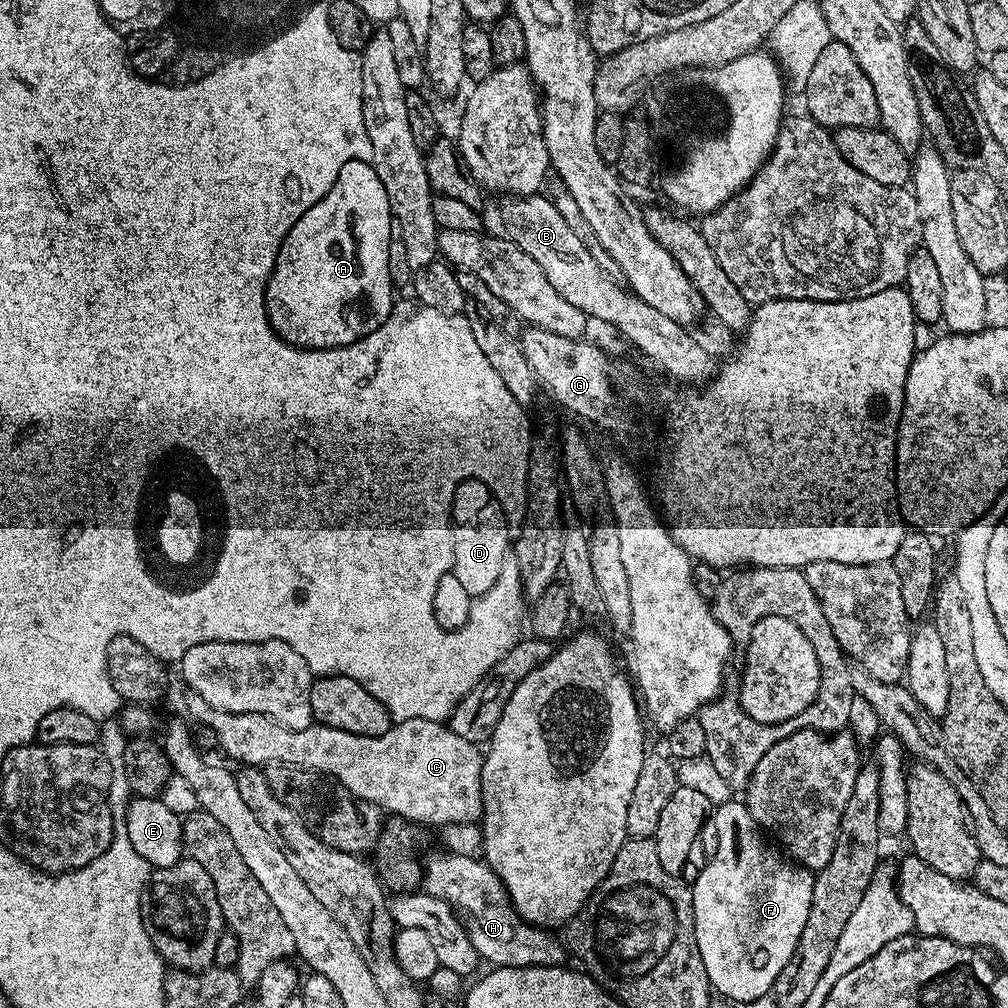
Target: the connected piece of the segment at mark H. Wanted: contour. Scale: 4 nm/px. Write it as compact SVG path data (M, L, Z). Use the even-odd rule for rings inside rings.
M439 850L428 861L422 864L422 888L430 896L437 896L447 900L453 909L459 913L461 923L467 932L467 938L472 942L479 959L489 965L500 968L526 968L534 965L546 965L548 967L559 967L568 958L565 945L550 934L551 931L539 928L525 921L521 921L516 909L511 905L511 897L505 889L504 884L498 878L491 867L477 857L460 857L456 853L447 850Z

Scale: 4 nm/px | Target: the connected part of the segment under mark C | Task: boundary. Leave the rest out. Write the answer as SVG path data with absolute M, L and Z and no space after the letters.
M189 691L187 697L189 714L198 723L205 724L216 735L221 750L230 759L241 760L241 765L291 764L293 768L322 772L331 776L335 783L346 786L346 790L350 790L357 801L365 800L377 804L385 813L392 812L388 814L413 825L475 824L484 815L480 785L481 749L466 742L466 738L458 738L458 734L454 734L454 730L450 730L447 723L426 718L410 718L393 723L392 727L386 730L386 734L377 736L350 734L346 730L334 730L318 723L313 723L308 729L290 730L262 713L228 713L210 706L196 692Z

